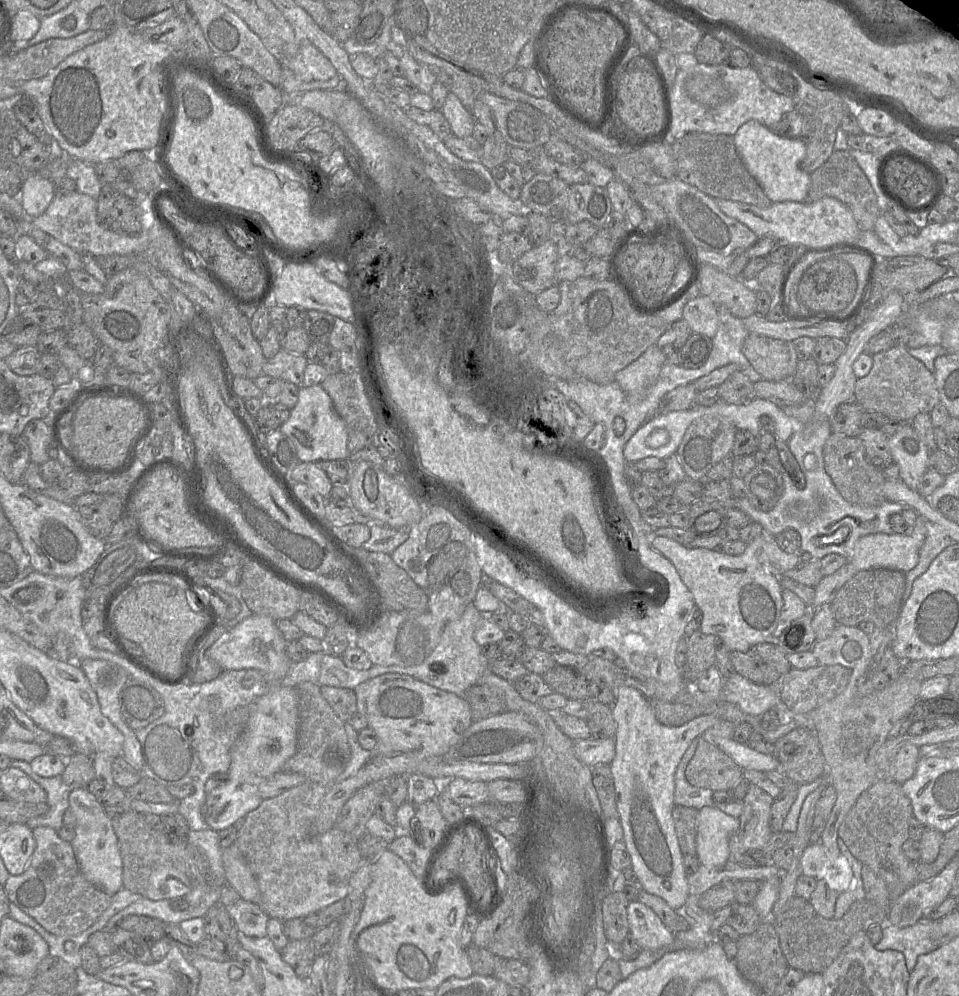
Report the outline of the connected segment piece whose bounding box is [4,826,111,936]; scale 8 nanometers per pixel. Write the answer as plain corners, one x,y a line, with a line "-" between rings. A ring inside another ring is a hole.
45,826
32,830
36,847
26,870
20,875
9,875
4,885
9,900
32,917
48,932
57,936
79,935
91,927
111,904
111,896
90,883
82,874
72,844
62,840
58,832

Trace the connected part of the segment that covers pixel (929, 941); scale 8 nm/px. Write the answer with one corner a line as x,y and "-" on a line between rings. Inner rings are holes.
921,918
907,927
885,924
882,939
874,948
878,951
891,949
902,952
910,973
920,955
930,953
940,946
937,944
937,924
938,921
928,918

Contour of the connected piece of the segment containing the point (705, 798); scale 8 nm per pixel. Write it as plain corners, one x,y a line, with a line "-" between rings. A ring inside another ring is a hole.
698,738
691,742
676,769
674,804
700,810
707,806
714,807
715,802
713,801
714,792
712,790
692,786
685,776
686,768
695,754
697,746

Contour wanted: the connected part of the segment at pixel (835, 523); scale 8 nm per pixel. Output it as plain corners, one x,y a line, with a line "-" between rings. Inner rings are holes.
805,401
799,405
781,408
801,424
801,428
787,442
776,440
766,453
767,464
782,474
783,494
776,506
768,512
754,508
746,497
738,499
737,508
746,513
751,521
759,523
767,535
776,536
788,529
798,532
800,550
811,554
812,561
821,560
827,554
839,554
849,561
859,538
877,533
893,535
889,523
890,517
894,514
901,514
910,507
903,503
890,501
872,507
860,507
847,502
838,492
824,468
823,446
832,433
829,421
823,421
820,424
812,423
814,402
-
807,454
813,454
815,458
815,467
812,470
804,467
803,460
-
808,500
820,501
820,512
815,518
811,521
801,521
790,516
789,505
791,503
-
842,527
849,529
849,536
845,542
842,544
825,544
823,542
824,536
832,535

